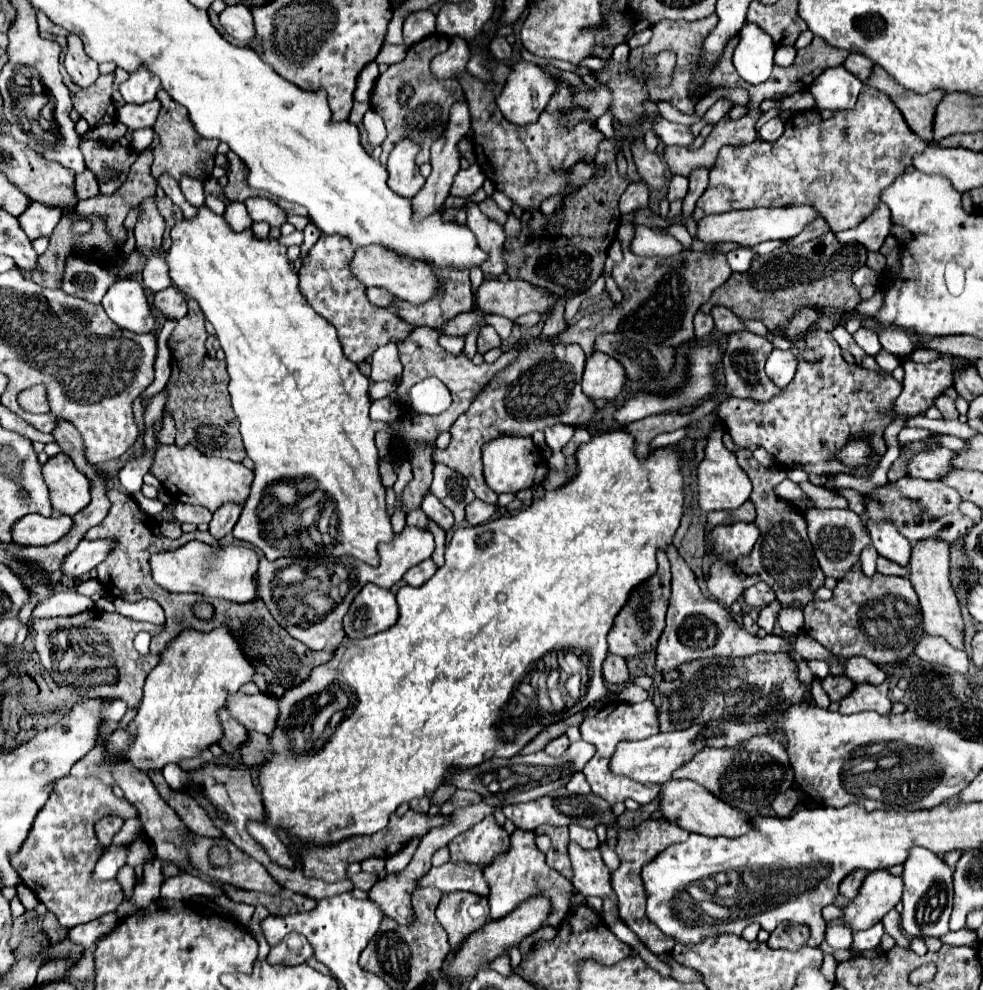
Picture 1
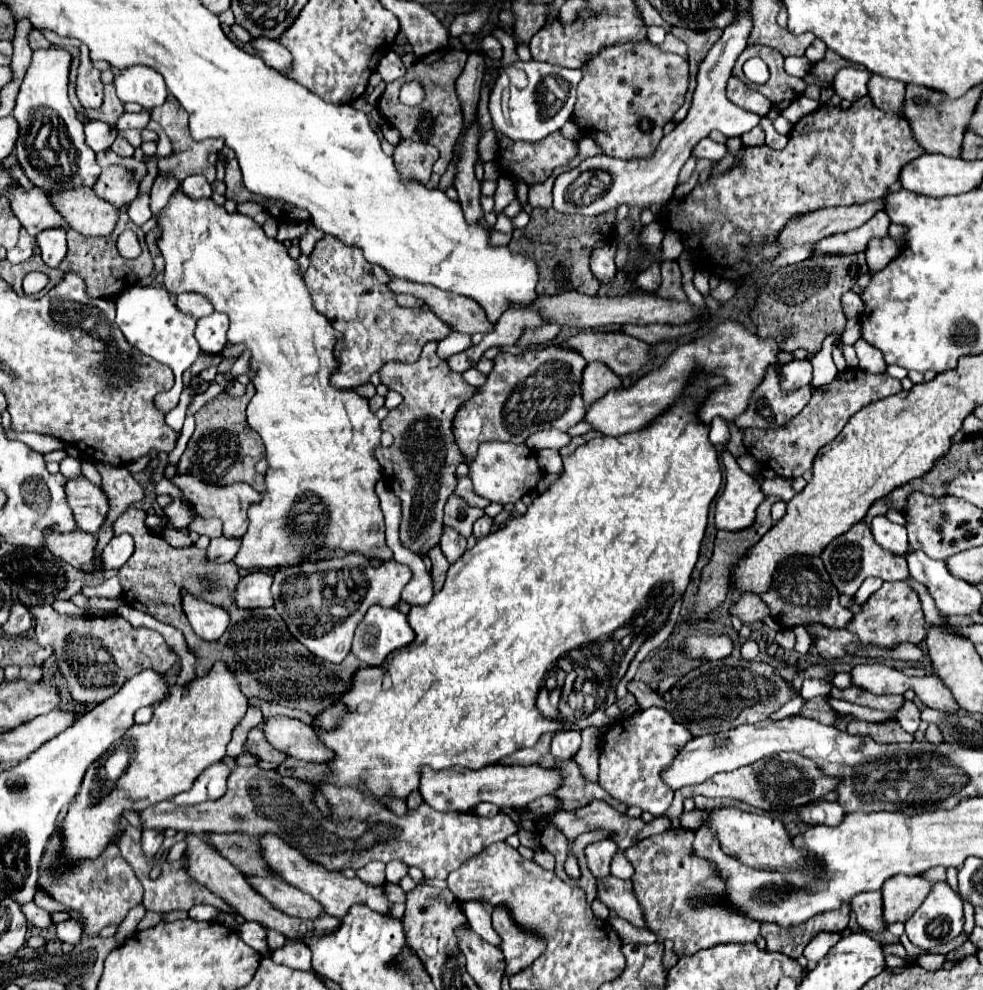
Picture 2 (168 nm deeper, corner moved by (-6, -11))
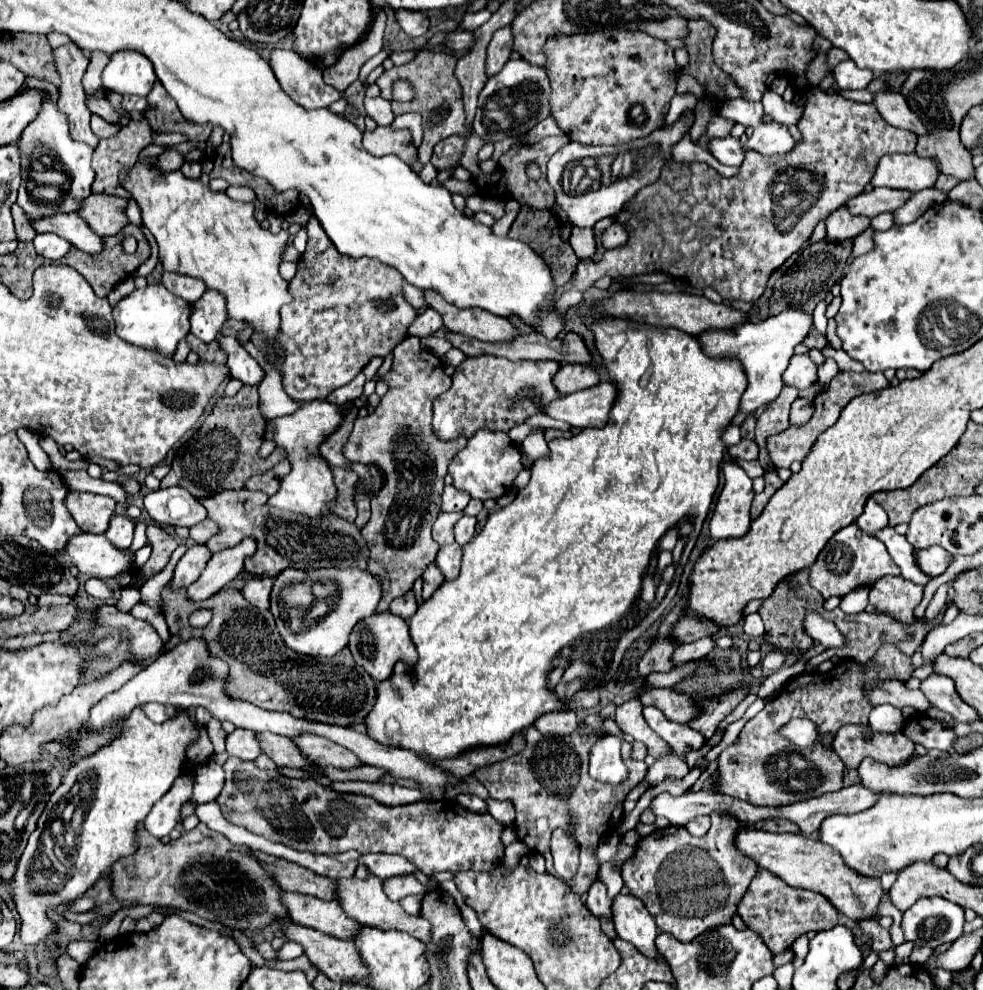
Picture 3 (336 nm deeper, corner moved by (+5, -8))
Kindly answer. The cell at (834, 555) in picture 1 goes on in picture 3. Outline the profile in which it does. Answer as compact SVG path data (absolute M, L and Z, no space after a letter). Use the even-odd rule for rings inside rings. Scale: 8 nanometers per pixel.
M849 524L847 528L839 530L819 552L819 558L809 568L811 570L811 586L817 588L825 598L831 596L845 596L857 586L871 586L881 576L895 576L899 574L899 566L891 560L887 548L883 548L883 542L879 542L875 536L859 532L857 524Z

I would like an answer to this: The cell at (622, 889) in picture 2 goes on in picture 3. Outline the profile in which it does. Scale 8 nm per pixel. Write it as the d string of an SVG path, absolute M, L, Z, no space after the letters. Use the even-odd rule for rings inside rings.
M617 894L611 910L619 938L631 942L645 956L655 956L655 936L659 932L647 908L633 894Z

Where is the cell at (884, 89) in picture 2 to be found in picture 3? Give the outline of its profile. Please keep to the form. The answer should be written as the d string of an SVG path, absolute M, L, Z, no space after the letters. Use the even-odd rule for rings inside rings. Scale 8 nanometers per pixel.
M879 90L873 94L873 106L877 108L877 112L881 114L881 118L895 126L895 128L903 128L903 130L911 130L915 134L925 134L925 126L923 122L909 110L905 98L899 92L891 92L891 90Z

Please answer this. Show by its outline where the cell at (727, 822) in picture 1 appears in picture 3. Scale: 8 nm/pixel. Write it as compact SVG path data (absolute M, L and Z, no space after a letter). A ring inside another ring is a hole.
M739 830L735 834L735 848L745 854L747 858L751 858L759 868L765 868L773 874L777 874L781 880L785 880L789 886L797 886L797 888L805 888L805 890L815 890L819 894L823 894L839 912L843 912L845 916L849 916L851 920L863 920L865 916L877 916L877 904L881 900L881 882L875 880L867 880L865 876L855 876L855 872L851 872L843 860L839 860L839 854L835 850L831 850L827 844L813 840L809 836L803 834L775 834L775 832L765 832L765 830Z

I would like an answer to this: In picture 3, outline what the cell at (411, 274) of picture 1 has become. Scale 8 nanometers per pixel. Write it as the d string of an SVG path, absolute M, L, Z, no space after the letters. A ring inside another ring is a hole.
M423 290L425 302L429 308L441 314L445 328L457 334L465 334L483 342L501 342L517 336L517 330L499 316L491 316L491 312L483 312L479 308L455 308L439 296L439 292Z

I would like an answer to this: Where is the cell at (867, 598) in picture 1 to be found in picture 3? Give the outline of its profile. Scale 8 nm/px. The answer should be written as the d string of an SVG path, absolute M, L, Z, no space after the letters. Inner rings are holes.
M883 576L869 588L869 604L873 604L879 614L887 614L903 626L917 622L915 608L921 598L923 588L903 580L901 576Z

